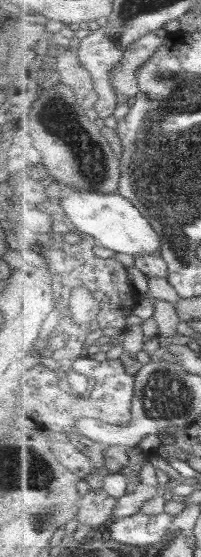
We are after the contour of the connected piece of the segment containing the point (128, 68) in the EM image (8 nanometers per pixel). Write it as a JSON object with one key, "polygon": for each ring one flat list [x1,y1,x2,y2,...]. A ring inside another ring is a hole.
{"polygon":[[159,30,154,35,148,35,138,41,138,45,124,53,123,59,116,64,111,74,111,83,118,93,127,97,139,93,138,71,163,47,167,31]]}

